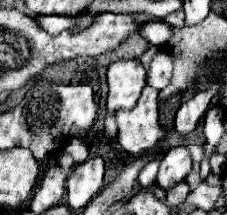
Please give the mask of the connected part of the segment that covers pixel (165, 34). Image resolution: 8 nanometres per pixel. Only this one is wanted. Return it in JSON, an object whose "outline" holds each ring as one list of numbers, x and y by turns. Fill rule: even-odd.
{"outline":[[145,20,145,22,139,24,139,32,137,34,141,34,151,44,163,47,173,35,173,31,170,31,170,26,163,21]]}

